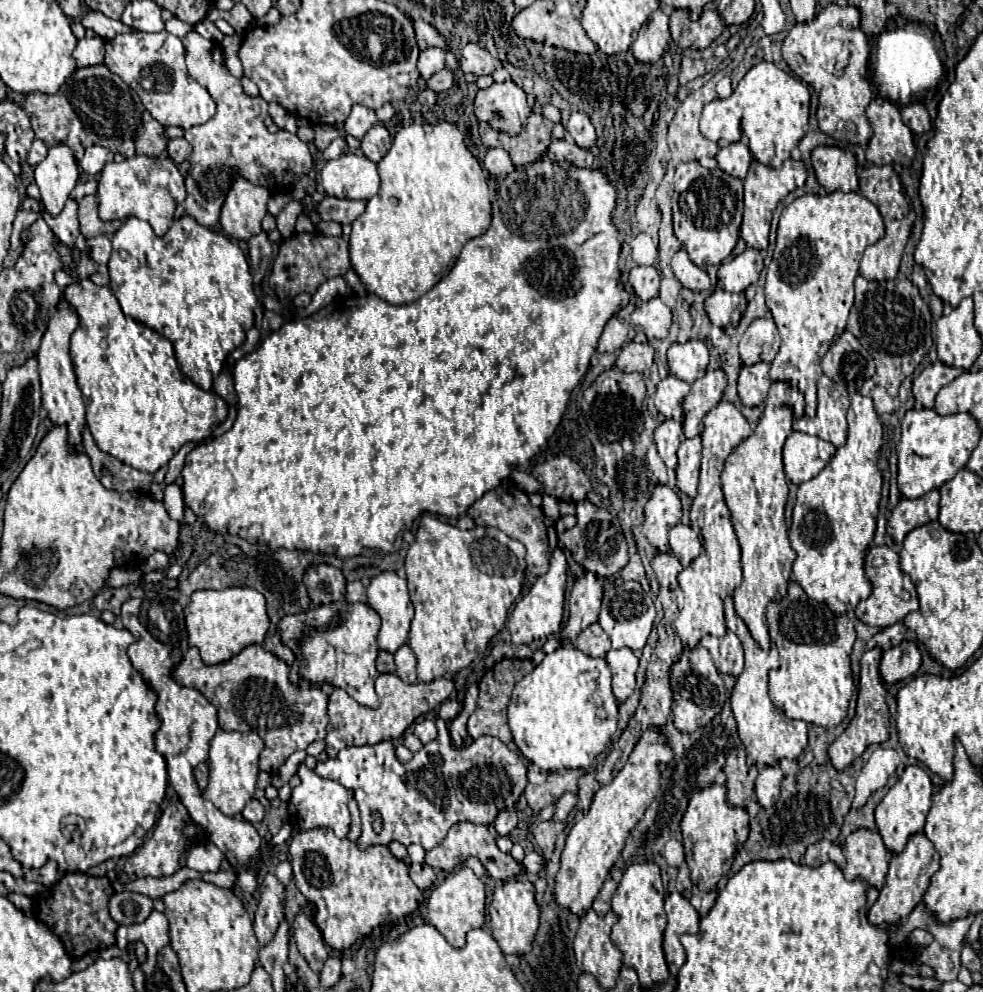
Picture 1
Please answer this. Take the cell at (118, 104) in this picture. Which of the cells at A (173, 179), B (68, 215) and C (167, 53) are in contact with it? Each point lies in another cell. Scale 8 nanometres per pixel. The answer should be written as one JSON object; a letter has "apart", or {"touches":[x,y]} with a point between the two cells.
{"A":{"touches":[143,154]},"B":"apart","C":{"touches":[135,92]}}

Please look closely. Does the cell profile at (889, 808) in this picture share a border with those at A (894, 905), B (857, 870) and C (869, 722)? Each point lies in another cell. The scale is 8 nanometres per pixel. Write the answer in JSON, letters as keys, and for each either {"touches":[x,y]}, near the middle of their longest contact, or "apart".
{"A":{"touches":[906,842]},"B":{"touches":[883,840]},"C":"apart"}

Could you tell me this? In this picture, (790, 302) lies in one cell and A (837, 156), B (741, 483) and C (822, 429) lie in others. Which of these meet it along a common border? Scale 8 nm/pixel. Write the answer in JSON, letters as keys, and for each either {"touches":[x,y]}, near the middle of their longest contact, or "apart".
{"A":{"touches":[841,190]},"B":{"touches":[795,388]},"C":{"touches":[816,401]}}

